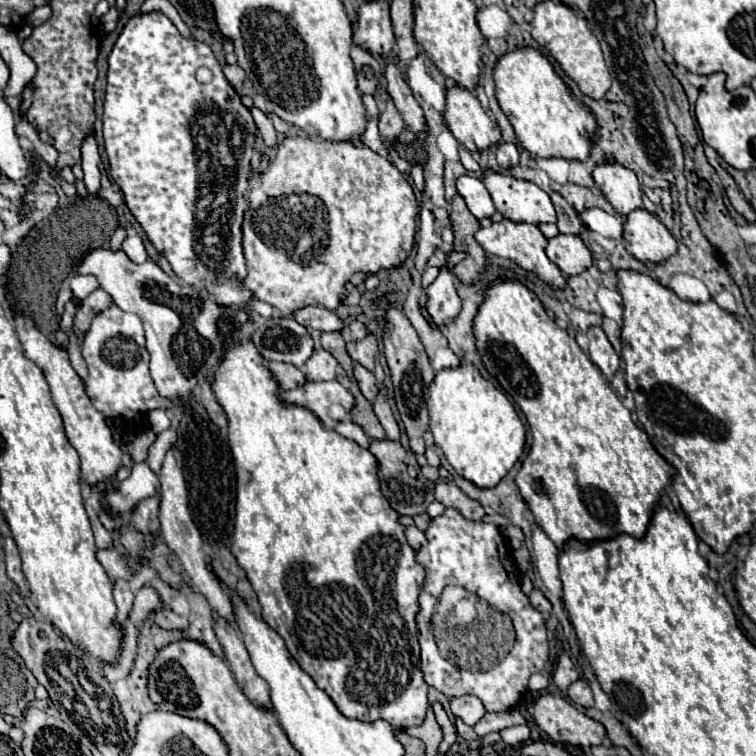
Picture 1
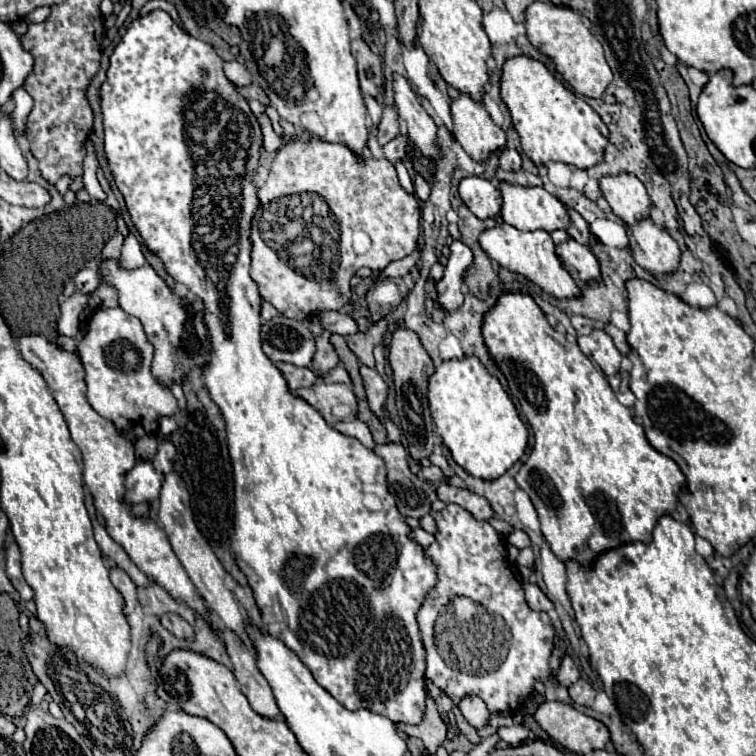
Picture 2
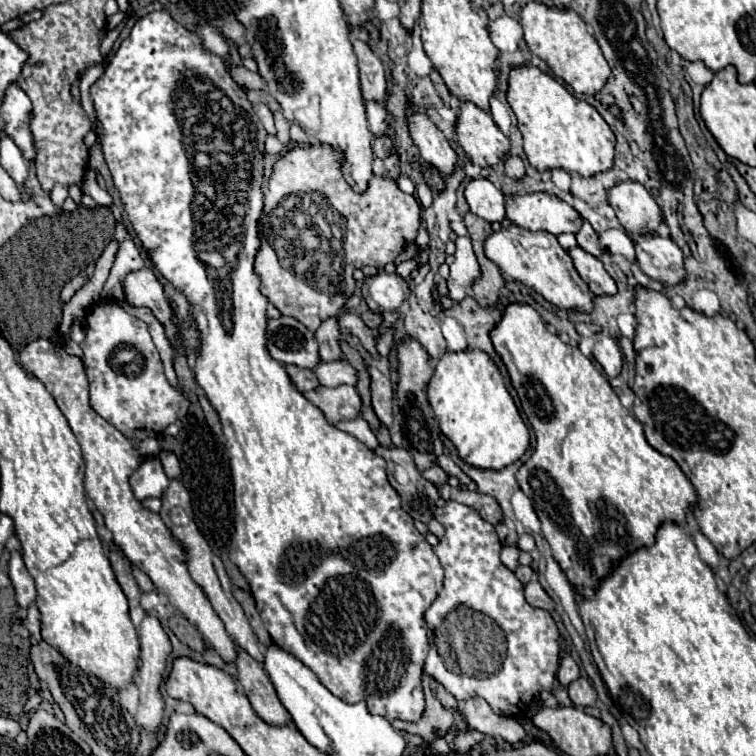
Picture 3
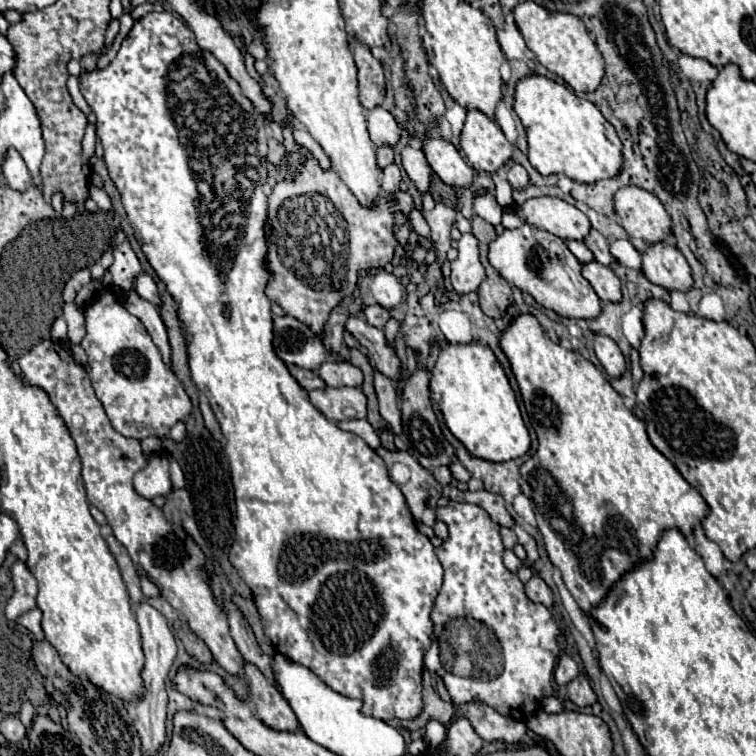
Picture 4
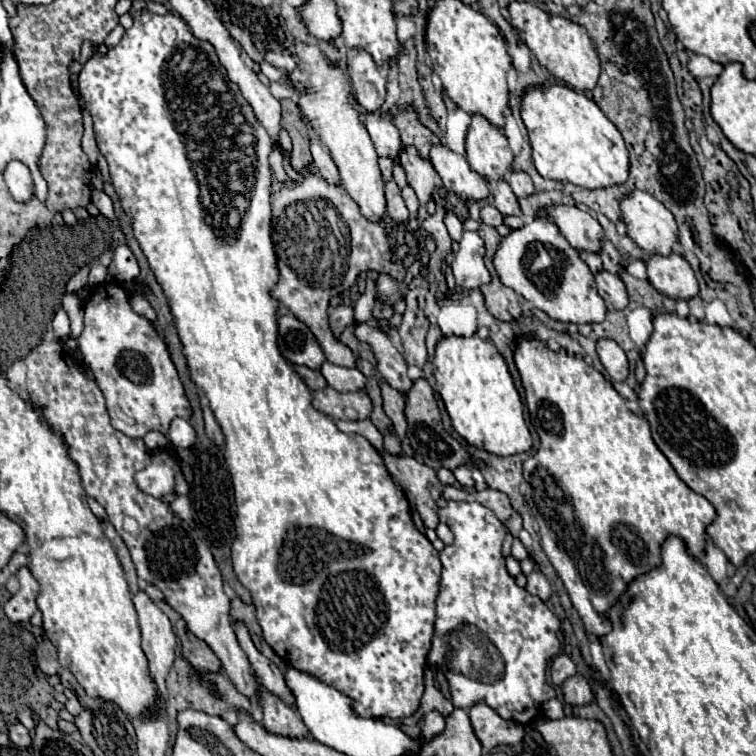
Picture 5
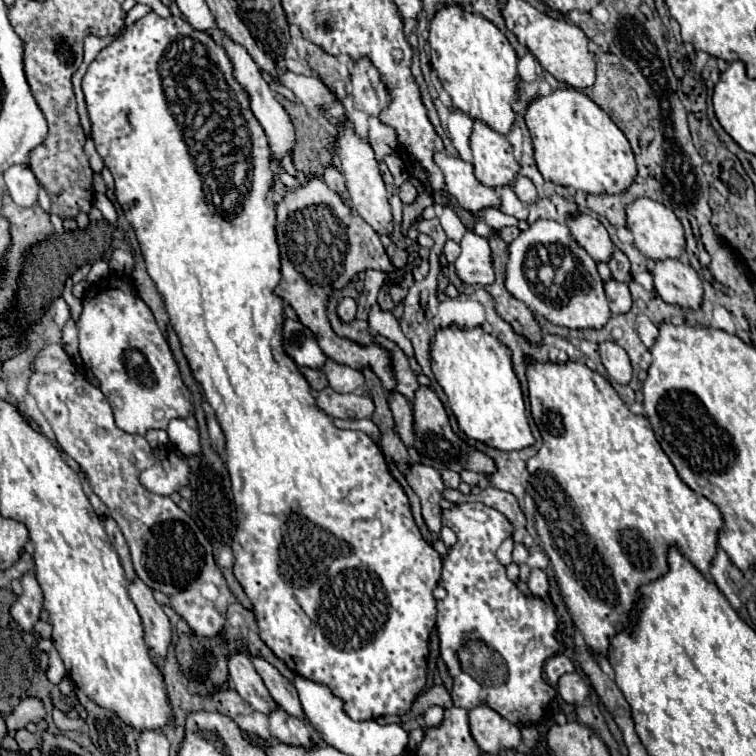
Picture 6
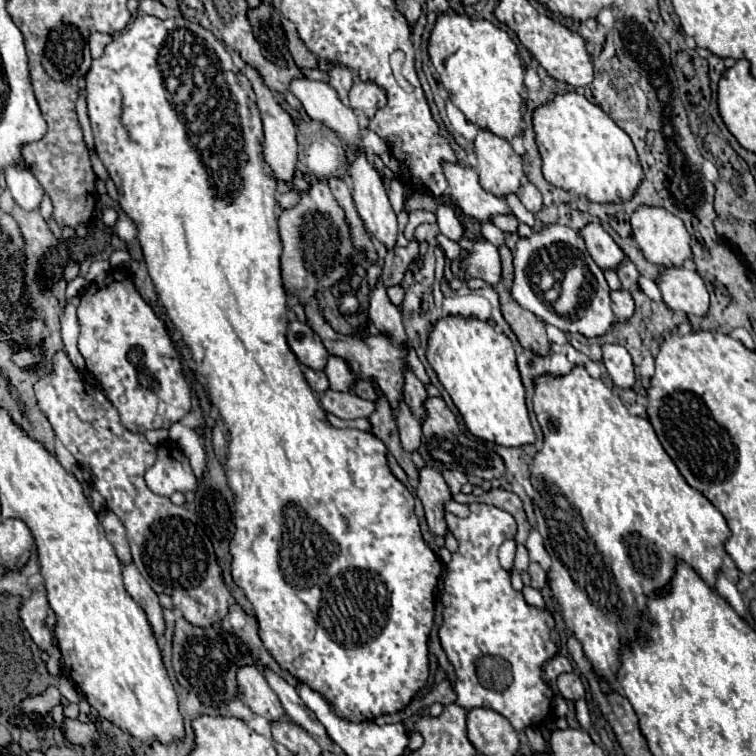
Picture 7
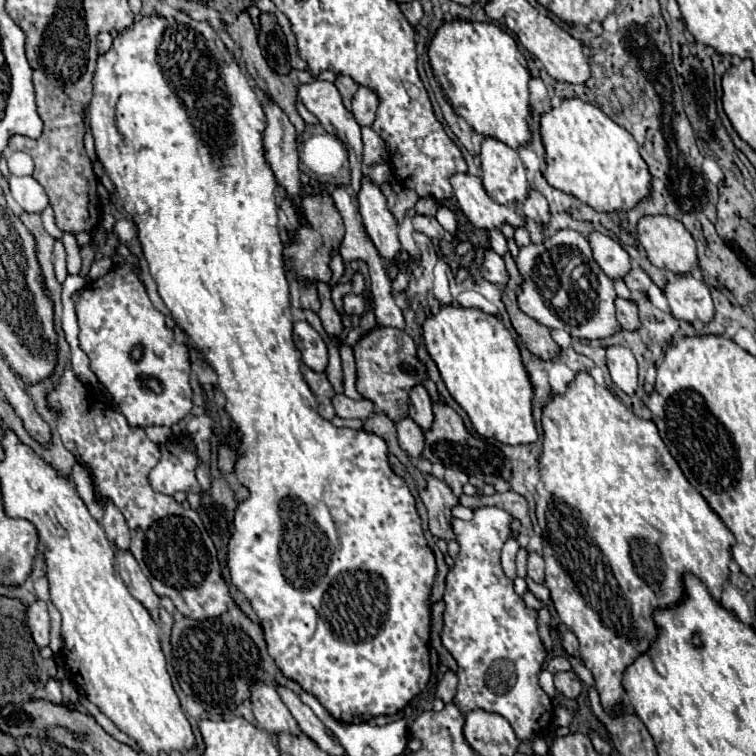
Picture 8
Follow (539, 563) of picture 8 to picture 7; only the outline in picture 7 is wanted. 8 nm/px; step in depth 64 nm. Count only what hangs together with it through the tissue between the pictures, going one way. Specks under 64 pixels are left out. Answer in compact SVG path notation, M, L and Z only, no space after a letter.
M532 562L530 566L528 566L528 574L530 574L530 578L532 578L532 588L536 588L536 590L542 590L544 586L546 586L546 572L542 570L542 566L540 564L536 564L536 562Z

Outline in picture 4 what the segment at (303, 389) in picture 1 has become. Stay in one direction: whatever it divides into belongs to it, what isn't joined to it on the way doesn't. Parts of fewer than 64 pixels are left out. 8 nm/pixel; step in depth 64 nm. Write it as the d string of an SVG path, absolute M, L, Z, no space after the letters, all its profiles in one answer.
M322 388L310 392L310 402L328 420L346 420L344 408L352 406L358 418L366 418L366 396L360 388Z

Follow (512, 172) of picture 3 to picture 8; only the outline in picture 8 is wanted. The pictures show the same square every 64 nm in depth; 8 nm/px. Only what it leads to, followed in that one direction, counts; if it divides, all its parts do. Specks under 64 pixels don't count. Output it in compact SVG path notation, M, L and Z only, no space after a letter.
M530 190L526 202L522 204L522 212L532 218L538 226L544 226L546 224L546 218L550 218L550 210L548 210L548 202L546 198L536 192L536 190Z

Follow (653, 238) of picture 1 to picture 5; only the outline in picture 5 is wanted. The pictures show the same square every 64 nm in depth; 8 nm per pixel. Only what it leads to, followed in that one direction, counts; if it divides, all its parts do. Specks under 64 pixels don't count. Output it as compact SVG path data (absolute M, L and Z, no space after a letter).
M654 254L646 260L646 268L650 284L656 290L662 290L662 294L666 294L668 298L690 300L700 292L692 266L680 254Z

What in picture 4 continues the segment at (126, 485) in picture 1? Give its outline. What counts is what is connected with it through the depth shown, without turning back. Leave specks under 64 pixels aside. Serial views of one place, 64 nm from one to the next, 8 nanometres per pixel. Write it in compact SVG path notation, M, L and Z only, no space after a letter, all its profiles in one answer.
M154 454L148 460L148 466L134 474L134 490L144 498L156 498L166 496L172 490L170 472L168 472L168 456L166 454Z

